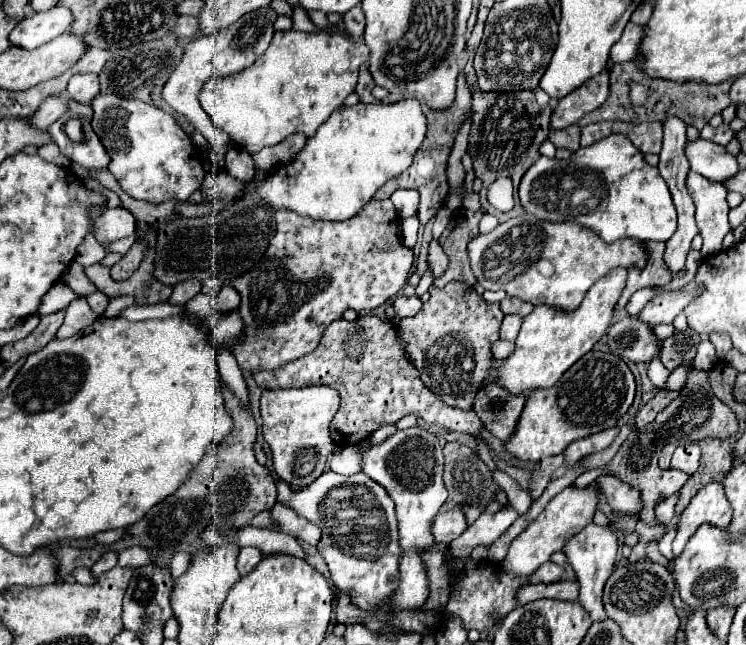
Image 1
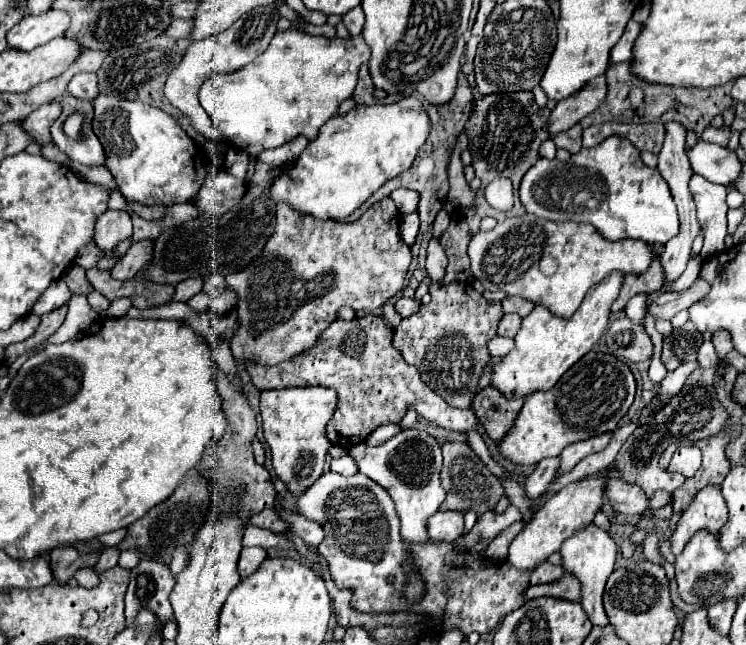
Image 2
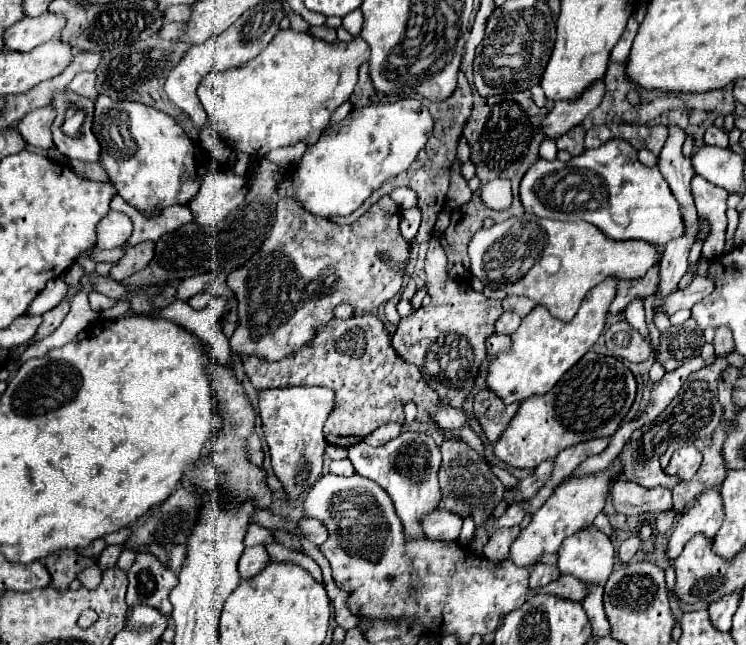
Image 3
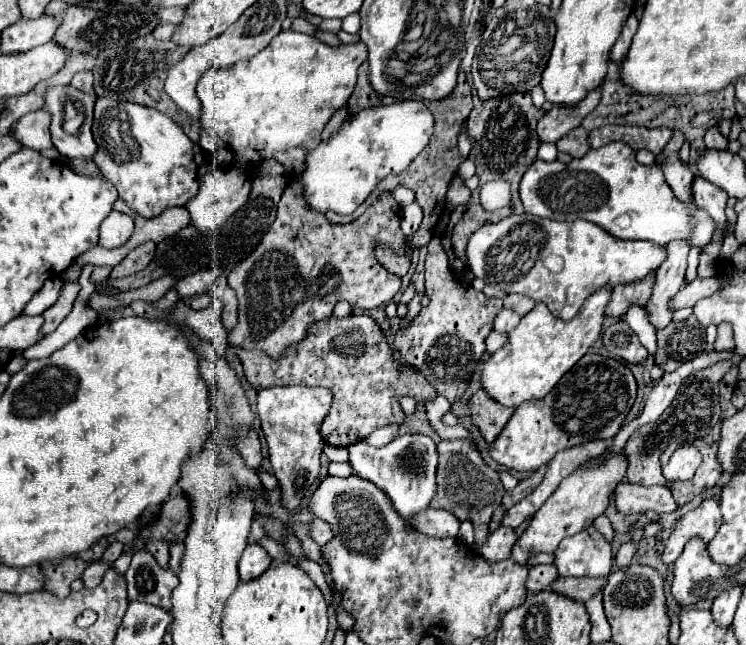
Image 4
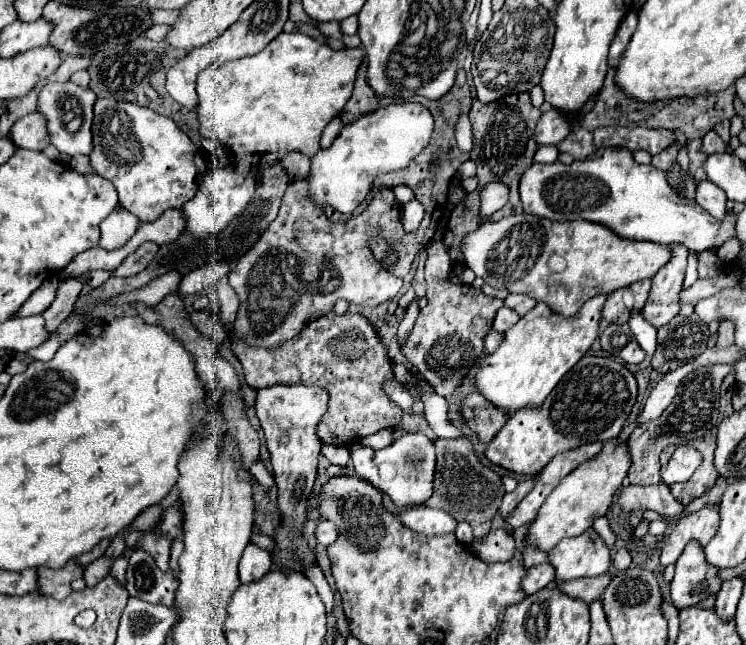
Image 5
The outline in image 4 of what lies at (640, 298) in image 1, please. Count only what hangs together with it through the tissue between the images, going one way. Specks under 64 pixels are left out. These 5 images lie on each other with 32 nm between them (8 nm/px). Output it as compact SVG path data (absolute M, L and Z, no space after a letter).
M632 304L632 306L628 308L624 320L626 320L626 322L630 324L630 328L640 336L640 340L642 340L642 344L648 348L648 352L654 354L654 352L656 352L656 344L654 344L654 338L648 338L648 336L652 336L652 326L650 326L650 322L646 320L644 308L642 308L640 304Z

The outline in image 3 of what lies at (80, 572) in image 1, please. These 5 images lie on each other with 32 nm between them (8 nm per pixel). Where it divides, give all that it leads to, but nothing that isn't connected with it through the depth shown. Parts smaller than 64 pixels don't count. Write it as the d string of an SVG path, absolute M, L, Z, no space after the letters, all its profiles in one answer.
M90 566L90 568L84 568L82 572L78 572L76 578L80 580L80 584L84 588L96 588L100 584L100 576L102 576L100 568L98 566Z

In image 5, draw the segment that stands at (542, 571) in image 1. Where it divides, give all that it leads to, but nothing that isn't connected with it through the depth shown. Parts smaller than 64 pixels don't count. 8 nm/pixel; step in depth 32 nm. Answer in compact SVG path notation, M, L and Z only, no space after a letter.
M552 564L532 566L532 568L528 568L528 576L524 578L524 590L526 590L526 594L538 592L540 588L554 582L554 578L556 578L556 570Z

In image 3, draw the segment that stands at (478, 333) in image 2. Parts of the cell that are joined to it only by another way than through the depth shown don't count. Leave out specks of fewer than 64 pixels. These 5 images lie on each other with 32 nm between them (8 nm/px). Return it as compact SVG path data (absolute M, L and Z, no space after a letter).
M436 236L430 238L426 252L426 286L432 302L400 320L392 336L392 346L406 362L420 368L428 386L450 406L462 408L474 388L480 366L488 358L486 340L496 332L494 326L502 316L502 306L464 282L442 280L442 264L446 264L446 256L438 256L434 252L444 252Z

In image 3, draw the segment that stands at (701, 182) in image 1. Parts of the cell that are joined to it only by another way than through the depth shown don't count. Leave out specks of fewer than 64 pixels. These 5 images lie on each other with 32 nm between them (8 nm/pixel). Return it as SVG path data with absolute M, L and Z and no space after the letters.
M702 176L692 178L692 196L696 202L696 208L700 212L700 220L704 220L710 226L710 232L704 240L702 256L704 258L716 258L724 250L727 230L727 198L728 192L720 186L710 184Z

